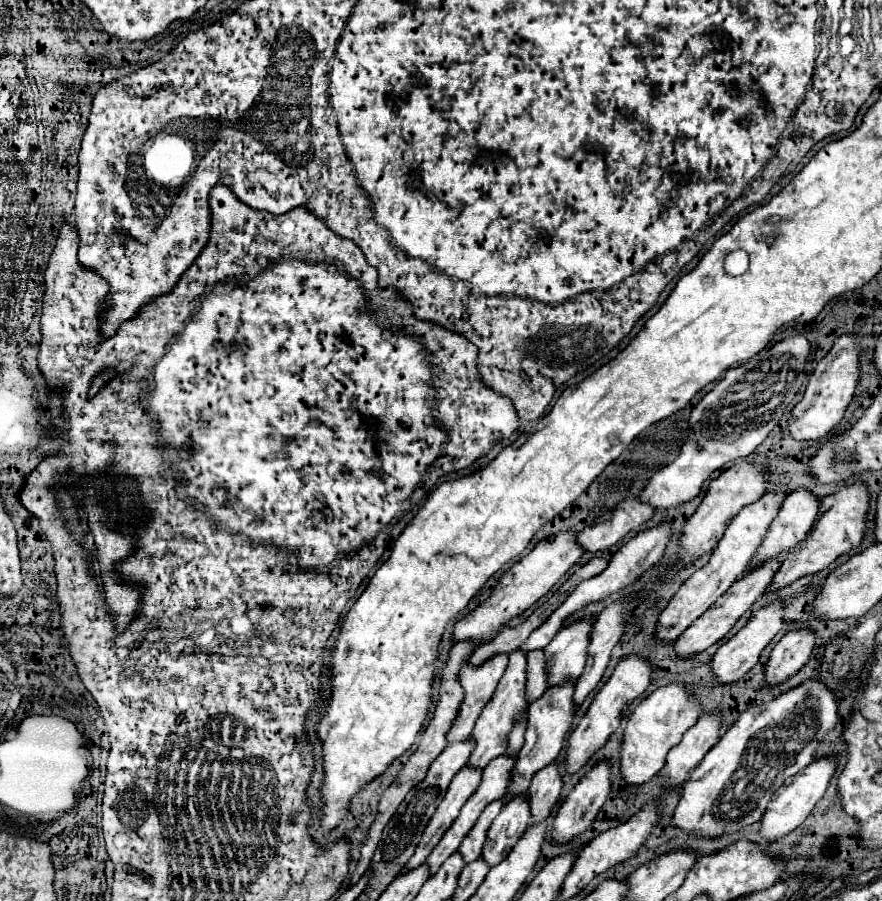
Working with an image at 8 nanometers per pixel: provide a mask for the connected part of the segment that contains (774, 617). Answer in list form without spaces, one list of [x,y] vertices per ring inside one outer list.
[[[774,603],[770,607],[764,607],[760,609],[754,617],[748,619],[748,623],[744,625],[744,629],[740,629],[730,641],[726,641],[718,651],[716,655],[712,657],[712,675],[714,675],[714,685],[726,685],[726,683],[736,683],[740,681],[758,661],[760,657],[760,651],[772,641],[772,637],[782,631],[786,625],[782,621],[782,615],[784,615],[784,607],[780,603]]]

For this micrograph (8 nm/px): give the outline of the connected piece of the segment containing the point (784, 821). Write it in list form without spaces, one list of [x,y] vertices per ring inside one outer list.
[[[828,757],[828,759],[818,759],[814,763],[810,763],[806,769],[802,769],[798,775],[790,777],[770,799],[766,811],[762,813],[760,819],[760,835],[766,843],[774,843],[780,837],[788,835],[790,831],[794,831],[814,809],[814,805],[822,799],[830,777],[834,775],[836,769],[836,757]]]

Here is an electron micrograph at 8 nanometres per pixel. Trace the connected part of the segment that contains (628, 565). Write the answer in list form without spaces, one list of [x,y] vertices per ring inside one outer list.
[[[662,523],[662,525],[658,525],[658,527],[652,527],[652,529],[648,529],[648,531],[642,531],[642,533],[634,535],[626,545],[622,545],[622,547],[612,555],[608,567],[606,567],[598,577],[582,581],[582,583],[572,591],[572,595],[570,595],[536,631],[532,631],[532,635],[526,639],[526,643],[520,645],[520,651],[522,651],[522,653],[530,653],[530,651],[536,651],[536,649],[544,649],[544,647],[550,643],[550,639],[554,639],[554,635],[564,627],[564,621],[566,621],[570,615],[574,615],[576,611],[584,609],[584,607],[590,605],[590,603],[596,603],[596,601],[602,601],[602,599],[610,597],[610,595],[622,591],[624,587],[632,585],[634,581],[638,581],[650,567],[654,567],[654,565],[662,559],[664,549],[666,549],[666,543],[670,541],[670,537],[672,537],[672,529],[670,529],[668,523]]]

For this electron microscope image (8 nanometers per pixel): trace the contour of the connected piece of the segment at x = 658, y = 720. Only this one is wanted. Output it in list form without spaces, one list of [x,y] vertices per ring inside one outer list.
[[[668,685],[654,691],[630,713],[622,749],[620,749],[620,777],[626,785],[644,785],[648,783],[662,767],[666,753],[680,743],[682,735],[696,723],[700,715],[700,705],[686,693],[682,685]]]

